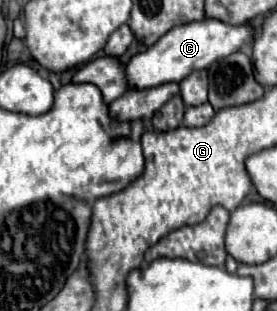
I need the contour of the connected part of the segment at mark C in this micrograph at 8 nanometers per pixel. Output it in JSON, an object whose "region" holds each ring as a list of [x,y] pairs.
{"region":[[[205,18],[195,24],[181,24],[179,28],[173,28],[163,38],[159,38],[147,52],[141,52],[127,62],[127,82],[129,86],[137,88],[153,88],[165,82],[181,82],[193,70],[209,68],[215,60],[229,56],[231,52],[237,52],[243,44],[251,44],[257,32],[259,30],[251,24],[233,26],[215,18]]]}

